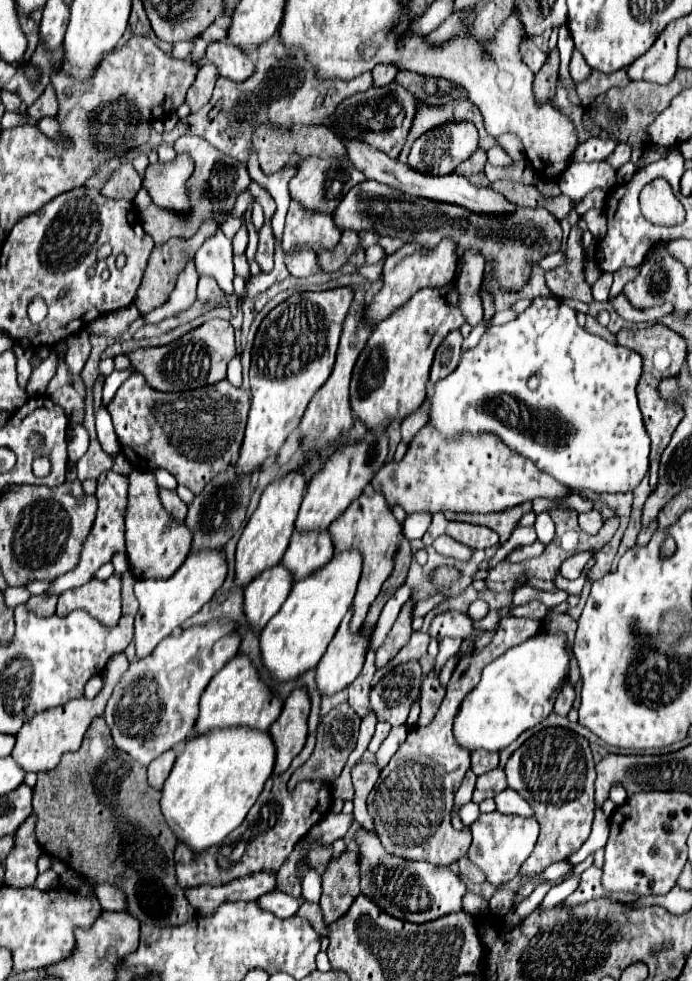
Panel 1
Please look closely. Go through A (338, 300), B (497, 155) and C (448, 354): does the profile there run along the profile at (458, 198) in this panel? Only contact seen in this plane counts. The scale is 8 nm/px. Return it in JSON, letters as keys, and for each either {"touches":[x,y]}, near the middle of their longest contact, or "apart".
{"A":"apart","B":"apart","C":"apart"}

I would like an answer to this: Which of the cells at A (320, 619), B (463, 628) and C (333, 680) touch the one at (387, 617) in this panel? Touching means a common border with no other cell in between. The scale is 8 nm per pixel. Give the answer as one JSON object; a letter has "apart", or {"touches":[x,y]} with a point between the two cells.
{"A":"apart","B":"apart","C":{"touches":[372,639]}}

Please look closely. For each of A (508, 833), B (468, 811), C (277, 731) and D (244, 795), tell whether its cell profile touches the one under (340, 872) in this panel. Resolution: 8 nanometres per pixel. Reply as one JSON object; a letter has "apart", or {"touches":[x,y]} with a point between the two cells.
{"A":"apart","B":"apart","C":"apart","D":"apart"}

